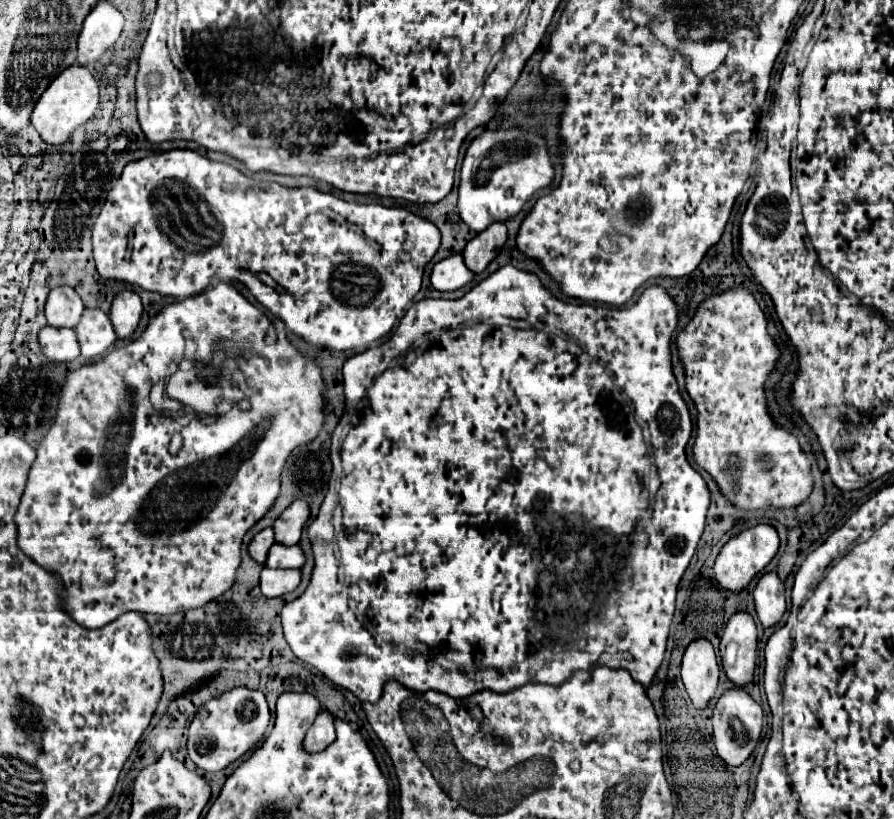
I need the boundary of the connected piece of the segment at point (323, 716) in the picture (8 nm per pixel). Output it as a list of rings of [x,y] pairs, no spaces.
[[[323,708],[312,728],[306,734],[304,740],[304,748],[308,748],[308,752],[322,752],[326,750],[332,742],[336,740],[336,732],[334,732],[334,718],[332,714]]]

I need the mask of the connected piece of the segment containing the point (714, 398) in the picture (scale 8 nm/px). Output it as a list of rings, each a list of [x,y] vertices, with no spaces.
[[[728,288],[722,294],[706,298],[694,312],[692,320],[676,336],[678,358],[686,376],[686,392],[696,406],[696,442],[692,448],[694,462],[704,468],[720,488],[720,494],[740,510],[796,508],[814,488],[810,460],[804,456],[798,438],[780,428],[766,406],[766,376],[776,368],[780,350],[768,332],[768,320],[754,294],[744,288]]]

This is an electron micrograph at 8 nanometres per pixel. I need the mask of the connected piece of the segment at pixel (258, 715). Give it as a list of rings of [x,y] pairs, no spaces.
[[[232,688],[232,690],[228,690],[228,694],[226,692],[222,694],[224,706],[226,706],[226,700],[230,704],[230,710],[226,710],[226,708],[220,710],[220,696],[204,702],[196,710],[196,716],[188,730],[188,756],[204,772],[224,770],[228,764],[242,758],[264,736],[264,732],[270,724],[268,702],[260,690]]]

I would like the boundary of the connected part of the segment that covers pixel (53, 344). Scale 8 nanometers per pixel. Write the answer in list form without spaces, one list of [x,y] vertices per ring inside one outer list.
[[[46,324],[38,332],[38,344],[42,354],[56,362],[76,360],[80,356],[80,346],[72,328],[54,328]]]

